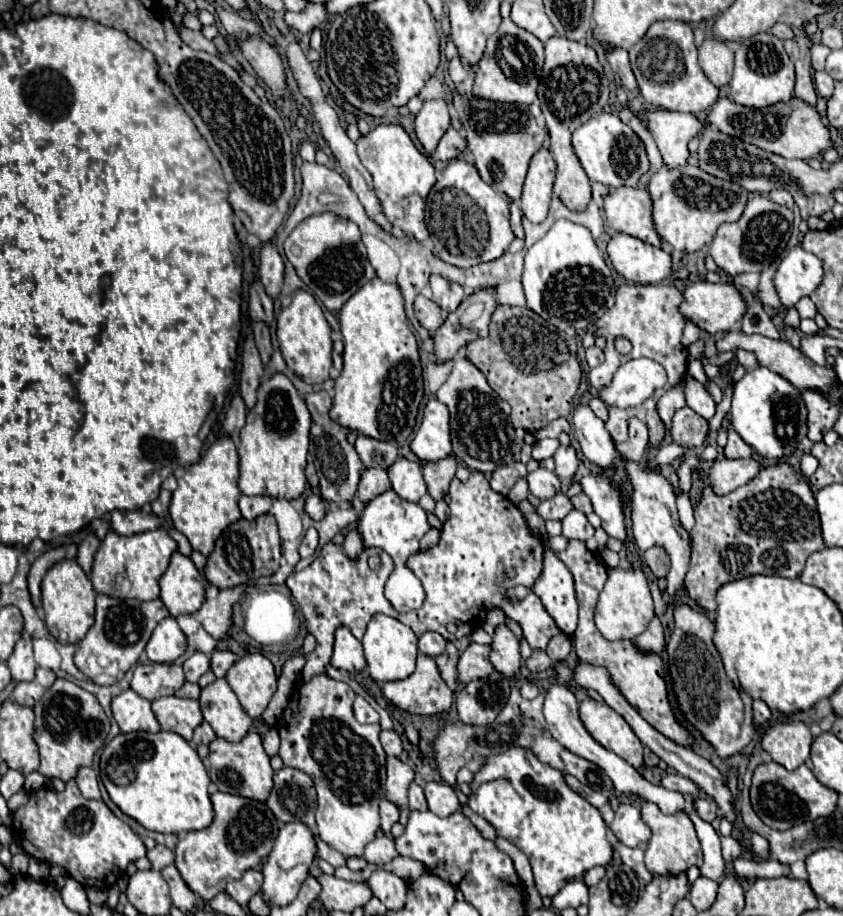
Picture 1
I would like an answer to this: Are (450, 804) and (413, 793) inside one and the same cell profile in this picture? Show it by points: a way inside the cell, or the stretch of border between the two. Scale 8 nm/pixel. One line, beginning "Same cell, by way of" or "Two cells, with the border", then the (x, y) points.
Two cells, with the border (423, 787), (423, 791), (427, 800), (428, 809)

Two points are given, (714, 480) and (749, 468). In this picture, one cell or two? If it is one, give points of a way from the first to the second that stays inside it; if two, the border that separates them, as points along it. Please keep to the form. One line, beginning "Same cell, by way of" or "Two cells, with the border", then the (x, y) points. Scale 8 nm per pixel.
Same cell, by way of (730, 467)

